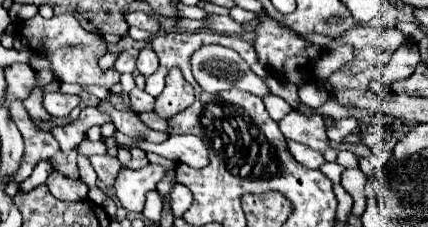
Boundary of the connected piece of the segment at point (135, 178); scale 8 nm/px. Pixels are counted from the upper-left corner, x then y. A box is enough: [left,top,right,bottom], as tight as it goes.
[114,164,166,211]

